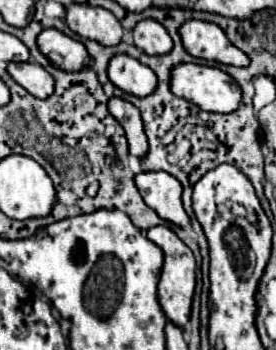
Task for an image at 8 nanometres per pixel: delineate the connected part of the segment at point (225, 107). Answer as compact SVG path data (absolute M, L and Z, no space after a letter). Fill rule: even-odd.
M178 63L170 69L170 91L176 97L184 97L194 105L198 105L200 109L212 111L212 113L232 113L242 99L238 83L234 83L234 79L230 79L228 73L216 67L196 65L196 63Z

